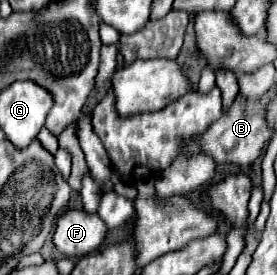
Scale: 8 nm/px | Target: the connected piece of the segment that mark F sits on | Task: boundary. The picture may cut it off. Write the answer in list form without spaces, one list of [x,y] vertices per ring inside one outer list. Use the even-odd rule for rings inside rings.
[[[68,209],[56,221],[54,245],[66,257],[84,257],[96,251],[106,239],[108,227],[100,217]]]

